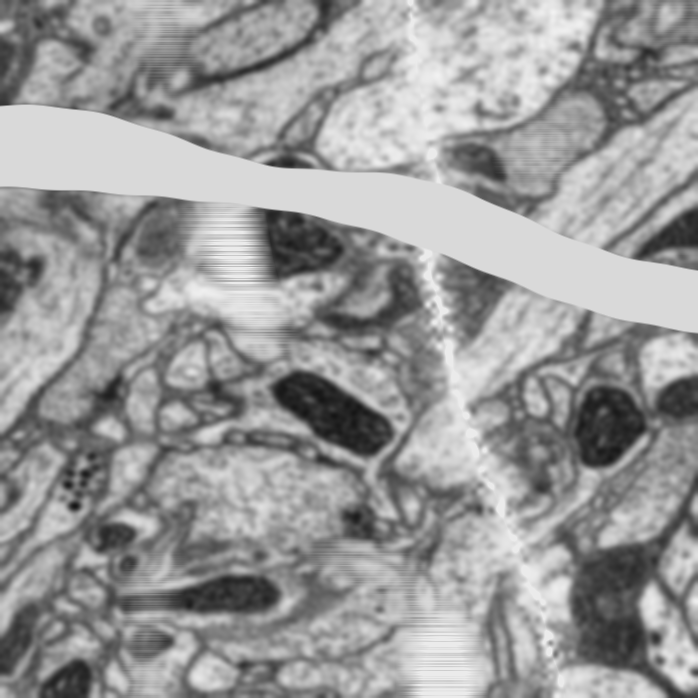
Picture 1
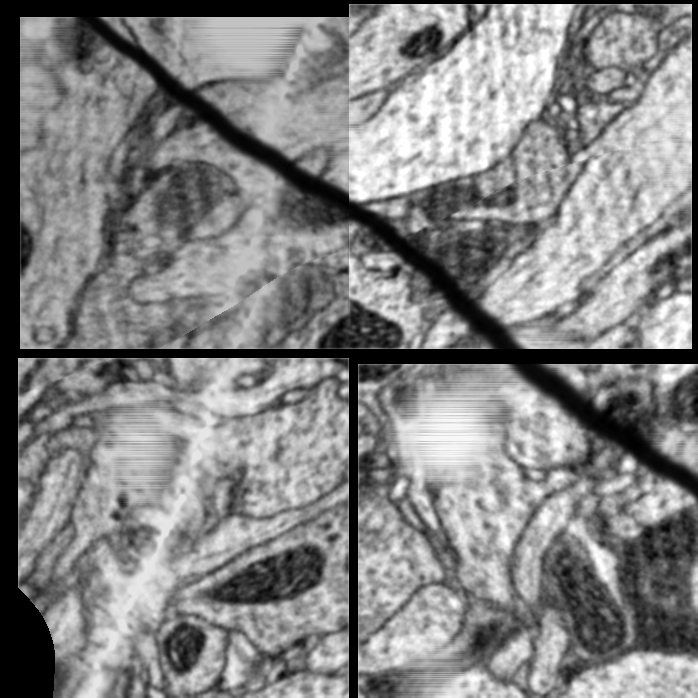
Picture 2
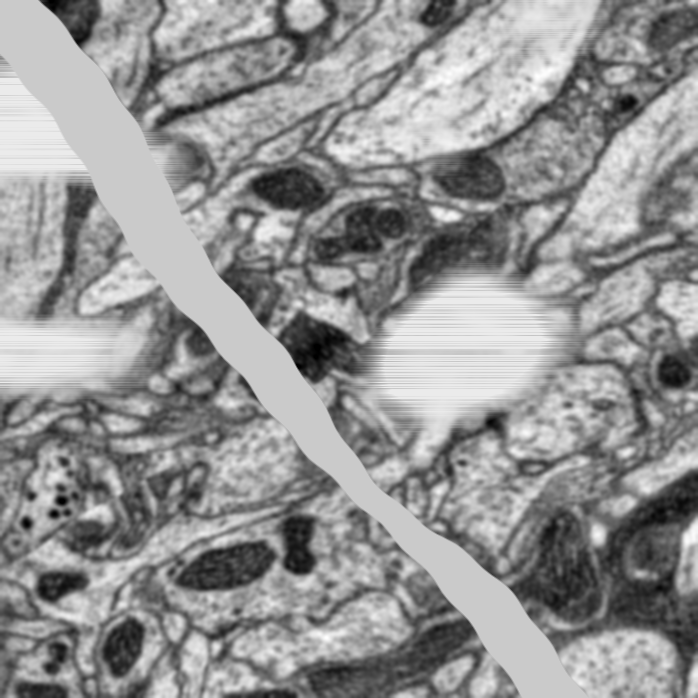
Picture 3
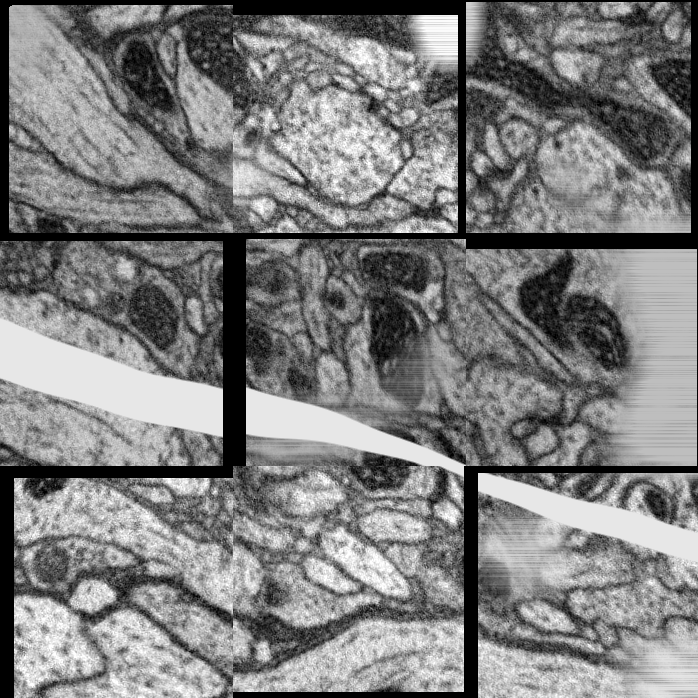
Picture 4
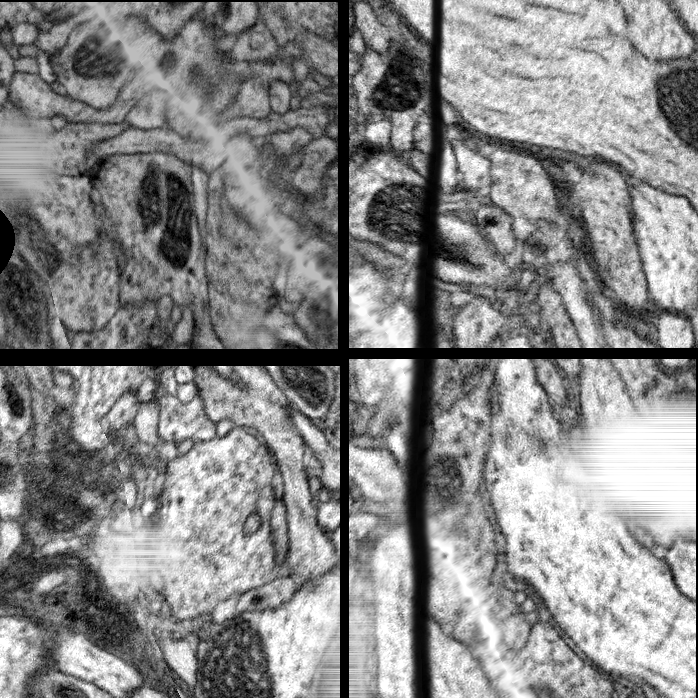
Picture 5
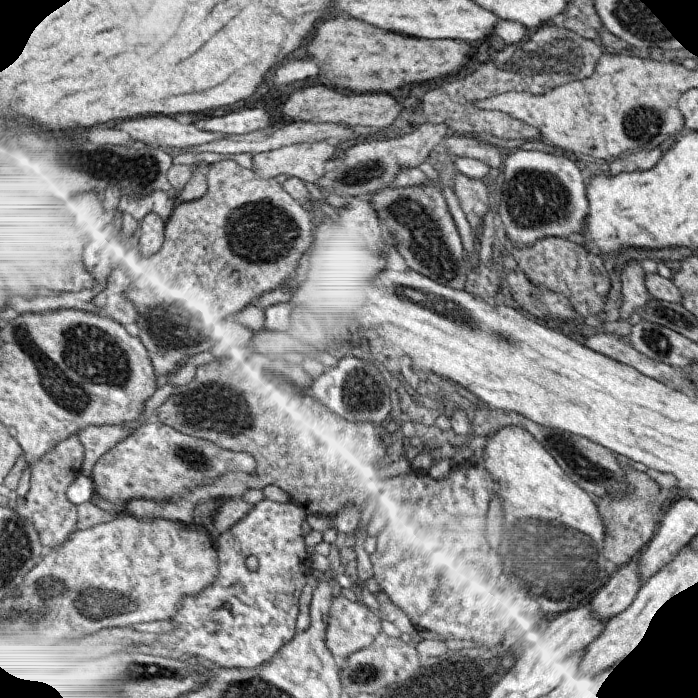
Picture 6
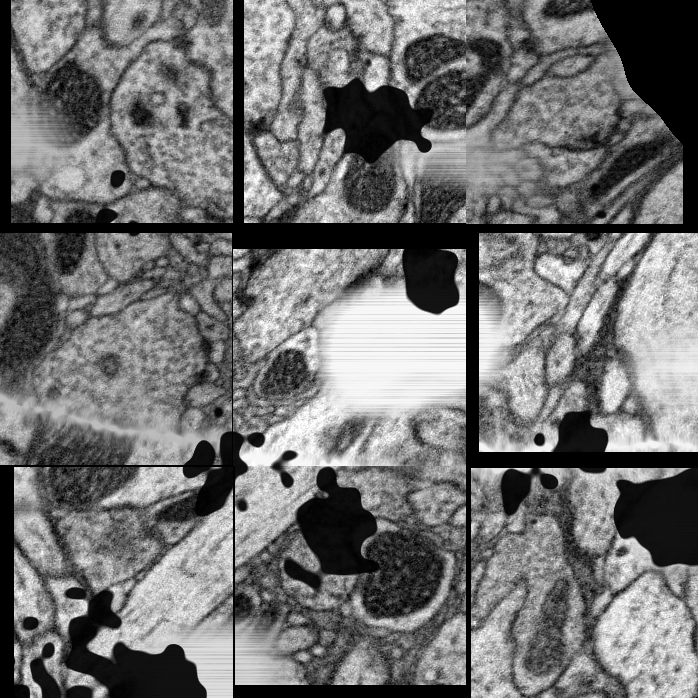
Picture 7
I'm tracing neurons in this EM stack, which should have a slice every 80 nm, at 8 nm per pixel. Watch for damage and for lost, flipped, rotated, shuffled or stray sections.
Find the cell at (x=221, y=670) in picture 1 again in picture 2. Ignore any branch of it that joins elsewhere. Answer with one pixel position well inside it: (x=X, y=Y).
(x=243, y=658)

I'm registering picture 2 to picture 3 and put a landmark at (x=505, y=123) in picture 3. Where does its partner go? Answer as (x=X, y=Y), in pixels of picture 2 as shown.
(x=486, y=145)

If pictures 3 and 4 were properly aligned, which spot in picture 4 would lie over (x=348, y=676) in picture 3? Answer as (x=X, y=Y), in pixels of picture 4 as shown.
(x=625, y=136)

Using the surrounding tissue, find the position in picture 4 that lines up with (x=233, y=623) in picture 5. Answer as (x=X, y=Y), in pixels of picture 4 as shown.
(x=252, y=105)

